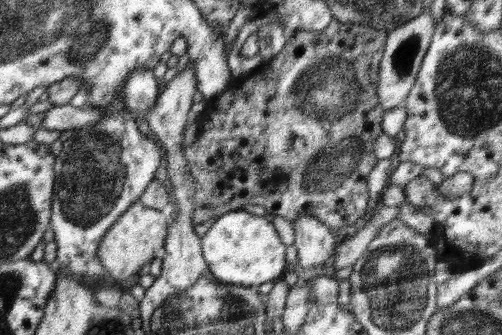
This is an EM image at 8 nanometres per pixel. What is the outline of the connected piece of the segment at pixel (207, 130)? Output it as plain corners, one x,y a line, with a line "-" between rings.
335,17
330,24
320,32
298,31
288,33
288,40
278,55
265,62
253,62
256,69
251,75
236,76
230,85
214,98
206,100
205,110
200,119
200,136
196,143
185,146
184,157
188,161
188,169
196,180
194,190
194,214
192,224
195,231
202,238
210,226
228,211
244,209
245,204
260,204
268,213
282,216
286,220
294,222
296,215
300,213
312,213
322,223
328,225
333,232
344,226
352,226
360,217
367,214
368,200
368,174
377,163
373,152
376,138
383,132
383,116
385,110
380,106
377,95
377,82
379,79
379,64
384,52
388,33
386,30
374,30
360,22
340,22

